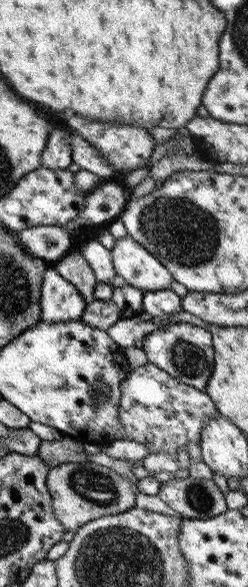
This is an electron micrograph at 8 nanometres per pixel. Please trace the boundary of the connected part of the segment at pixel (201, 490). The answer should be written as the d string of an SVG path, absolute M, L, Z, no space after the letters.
M184 477L160 484L158 497L182 518L208 518L223 513L226 503L217 485L206 479Z

